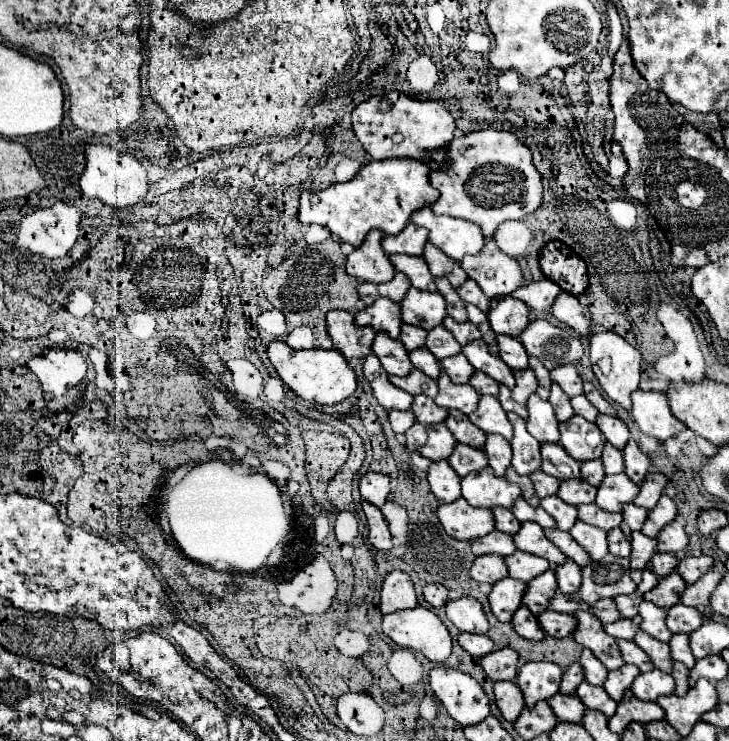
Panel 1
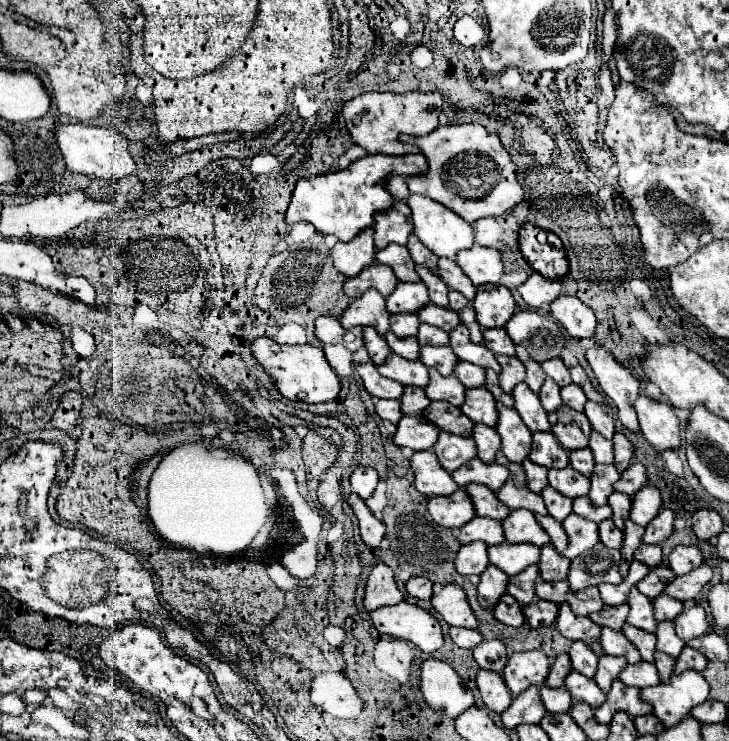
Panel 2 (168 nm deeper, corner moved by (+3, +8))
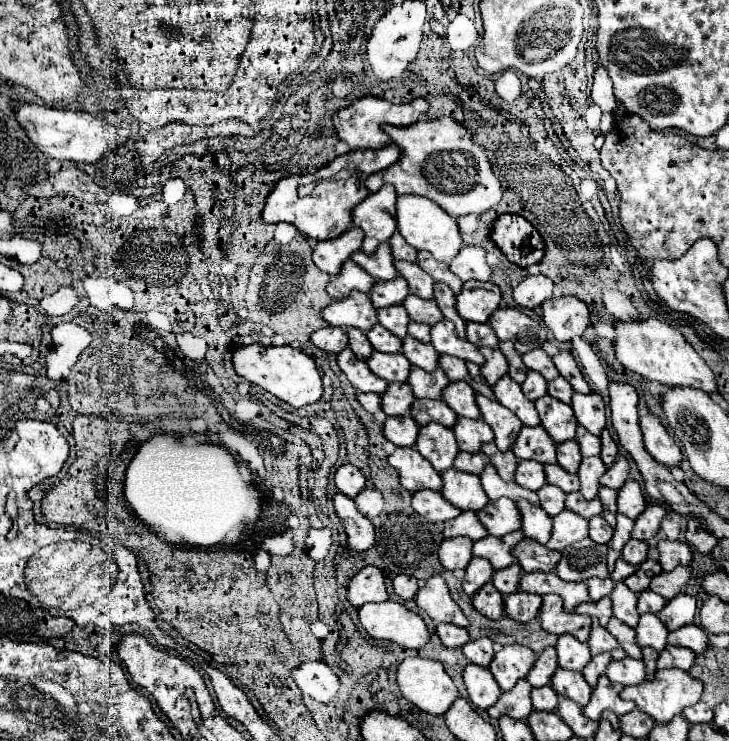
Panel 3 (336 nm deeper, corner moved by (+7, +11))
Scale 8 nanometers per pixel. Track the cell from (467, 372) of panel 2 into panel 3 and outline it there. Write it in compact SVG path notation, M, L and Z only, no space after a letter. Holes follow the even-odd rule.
M440 354L440 360L438 360L440 368L446 372L446 376L456 382L456 380L468 380L468 370L466 370L466 364L456 358L456 356L448 356L448 354Z

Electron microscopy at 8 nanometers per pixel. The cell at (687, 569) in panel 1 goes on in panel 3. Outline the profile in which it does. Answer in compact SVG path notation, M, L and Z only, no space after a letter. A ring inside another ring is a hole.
M660 540L658 542L658 552L660 552L660 566L664 572L674 570L676 566L688 566L692 560L692 552L686 542L670 542L670 540Z

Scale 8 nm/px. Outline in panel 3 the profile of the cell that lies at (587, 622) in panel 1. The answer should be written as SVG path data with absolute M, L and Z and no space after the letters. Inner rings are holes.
M556 594L542 596L542 606L538 612L538 618L542 622L542 628L552 634L572 634L580 642L588 640L588 628L590 628L590 616L576 614L576 612L564 612L562 600Z

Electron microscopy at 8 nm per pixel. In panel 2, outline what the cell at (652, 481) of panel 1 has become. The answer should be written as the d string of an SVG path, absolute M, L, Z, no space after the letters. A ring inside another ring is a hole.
M636 461L622 473L622 477L618 479L614 489L620 493L626 493L626 495L636 495L646 485L646 481L648 481L646 467L640 461Z

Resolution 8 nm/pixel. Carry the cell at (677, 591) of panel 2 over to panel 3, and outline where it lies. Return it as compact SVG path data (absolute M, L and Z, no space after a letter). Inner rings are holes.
M678 566L672 572L662 572L662 574L654 576L652 582L650 582L650 590L664 596L666 600L670 600L672 596L684 592L684 586L686 586L688 578L690 578L690 568L688 566Z

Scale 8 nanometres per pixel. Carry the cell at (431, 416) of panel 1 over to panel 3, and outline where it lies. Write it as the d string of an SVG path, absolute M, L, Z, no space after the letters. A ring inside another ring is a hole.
M392 382L388 384L386 392L380 396L382 398L382 410L388 416L400 416L400 414L408 414L410 404L414 402L412 390L408 384L400 384L400 382Z

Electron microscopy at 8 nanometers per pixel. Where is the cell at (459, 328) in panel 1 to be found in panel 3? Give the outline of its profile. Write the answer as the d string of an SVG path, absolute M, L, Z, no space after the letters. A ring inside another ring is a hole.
M408 294L406 300L402 302L402 306L406 308L410 320L414 322L424 322L424 324L438 324L444 316L440 316L440 308L436 308L434 300L424 300L418 296Z

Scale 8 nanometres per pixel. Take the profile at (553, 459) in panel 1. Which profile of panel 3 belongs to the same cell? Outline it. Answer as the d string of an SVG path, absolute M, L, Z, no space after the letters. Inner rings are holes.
M522 426L512 444L512 452L520 460L536 460L540 464L556 462L556 446L542 426Z

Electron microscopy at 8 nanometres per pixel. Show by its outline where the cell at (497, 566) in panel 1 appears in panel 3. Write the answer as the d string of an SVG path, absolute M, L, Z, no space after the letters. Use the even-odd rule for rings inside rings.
M444 538L438 550L440 564L446 570L464 570L468 566L468 560L472 558L472 540L468 538Z

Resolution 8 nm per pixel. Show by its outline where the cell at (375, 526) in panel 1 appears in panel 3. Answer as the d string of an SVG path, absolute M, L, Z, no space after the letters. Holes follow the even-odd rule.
M338 492L334 496L334 510L340 516L340 520L344 522L350 552L366 552L368 548L374 546L372 522L358 512L352 498Z

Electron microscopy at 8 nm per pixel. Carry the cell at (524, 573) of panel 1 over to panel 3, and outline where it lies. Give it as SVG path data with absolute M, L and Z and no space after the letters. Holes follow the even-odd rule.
M520 530L510 532L510 534L502 536L502 538L486 536L486 538L474 542L472 556L486 558L492 564L494 570L502 570L502 568L514 564L512 554L510 554L510 548L512 548L512 544L516 544L516 540L522 540L522 538L524 538L524 534Z

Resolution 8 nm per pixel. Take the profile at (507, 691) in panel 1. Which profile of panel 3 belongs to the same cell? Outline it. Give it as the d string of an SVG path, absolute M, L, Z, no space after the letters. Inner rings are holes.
M468 664L464 668L464 684L468 690L470 702L480 710L486 710L488 706L492 706L498 700L498 696L502 694L494 676L484 666Z

